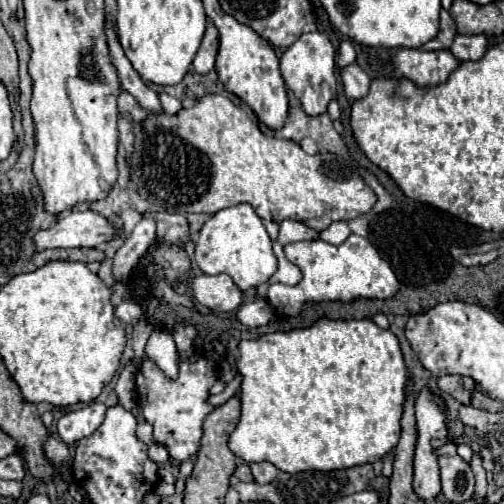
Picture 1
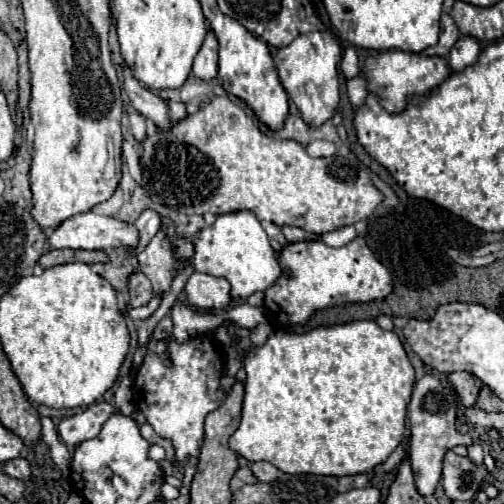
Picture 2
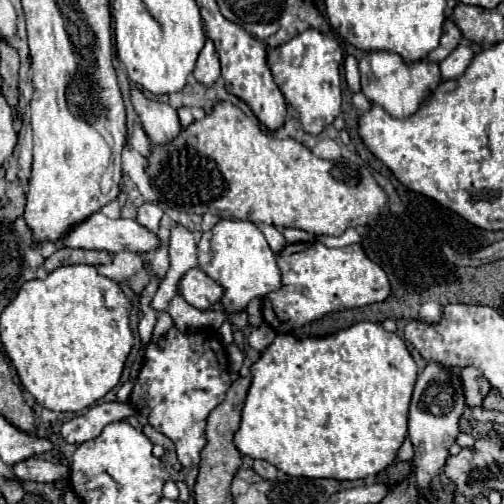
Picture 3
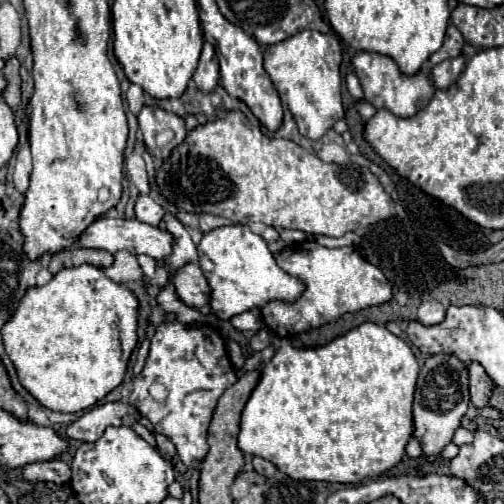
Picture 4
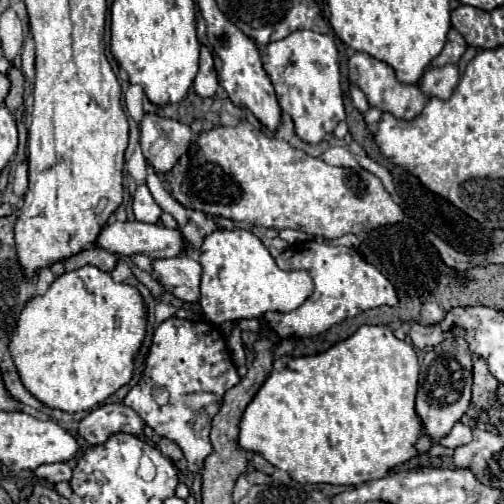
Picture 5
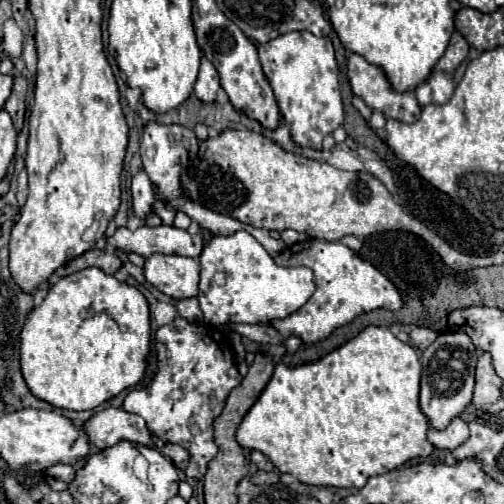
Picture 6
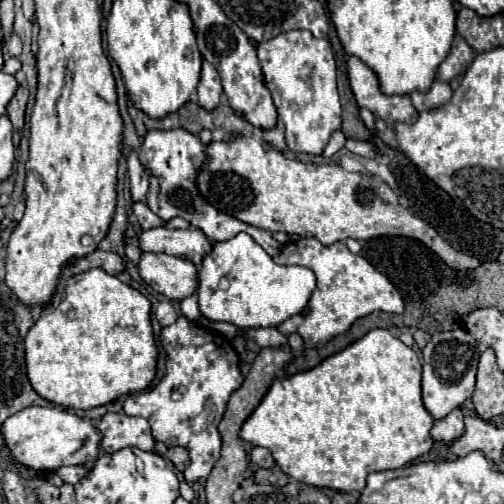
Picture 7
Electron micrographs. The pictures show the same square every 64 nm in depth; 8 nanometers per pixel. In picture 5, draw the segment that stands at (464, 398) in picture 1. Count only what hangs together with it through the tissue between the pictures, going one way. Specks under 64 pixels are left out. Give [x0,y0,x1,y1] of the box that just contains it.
[472,358,498,410]

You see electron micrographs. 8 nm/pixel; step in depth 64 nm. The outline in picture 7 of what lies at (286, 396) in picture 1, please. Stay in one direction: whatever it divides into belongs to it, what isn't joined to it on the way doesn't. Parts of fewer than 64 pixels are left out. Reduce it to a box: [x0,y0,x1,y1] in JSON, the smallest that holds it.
[240,328,434,490]

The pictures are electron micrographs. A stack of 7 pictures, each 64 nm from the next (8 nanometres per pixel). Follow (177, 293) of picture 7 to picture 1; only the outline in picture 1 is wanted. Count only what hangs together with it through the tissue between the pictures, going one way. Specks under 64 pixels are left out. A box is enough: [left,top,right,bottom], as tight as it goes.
[192,274,246,312]

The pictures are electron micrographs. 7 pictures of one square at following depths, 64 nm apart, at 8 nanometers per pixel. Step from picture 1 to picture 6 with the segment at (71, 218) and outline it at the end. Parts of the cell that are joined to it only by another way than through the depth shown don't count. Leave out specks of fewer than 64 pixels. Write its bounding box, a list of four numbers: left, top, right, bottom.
[106,224,204,258]

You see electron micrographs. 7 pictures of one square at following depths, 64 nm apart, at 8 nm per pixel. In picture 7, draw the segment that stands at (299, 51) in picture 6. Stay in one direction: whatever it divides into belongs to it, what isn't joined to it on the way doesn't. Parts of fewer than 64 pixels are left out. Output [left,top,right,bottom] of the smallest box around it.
[258,30,342,154]

